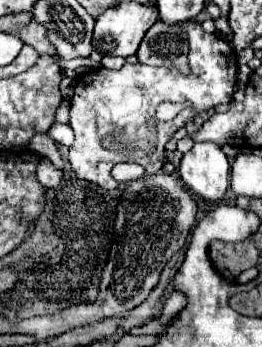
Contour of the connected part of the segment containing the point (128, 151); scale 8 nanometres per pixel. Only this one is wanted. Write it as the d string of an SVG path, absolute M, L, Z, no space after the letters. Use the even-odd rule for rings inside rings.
M186 21L186 23L182 23L182 29L186 31L188 47L190 47L188 63L190 63L192 73L188 77L184 77L182 73L178 73L174 69L148 67L142 63L136 63L136 65L126 63L118 71L100 67L96 71L90 71L90 73L84 73L82 77L78 77L78 83L74 87L74 97L70 99L70 123L68 125L74 129L74 135L76 135L72 147L70 147L70 165L80 179L92 181L104 189L116 189L118 183L110 175L110 171L116 163L138 163L146 169L146 175L158 173L166 161L164 145L168 139L174 137L174 133L180 127L184 127L198 113L204 113L204 111L212 109L214 105L232 101L236 75L238 75L238 63L236 63L232 45L228 41L220 39L216 33L206 33L198 21ZM164 101L184 105L184 109L178 113L176 119L172 119L172 121L156 119L156 107Z

